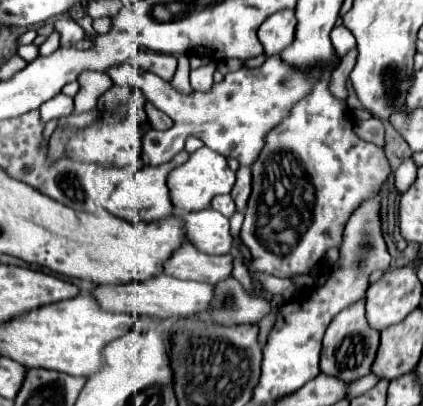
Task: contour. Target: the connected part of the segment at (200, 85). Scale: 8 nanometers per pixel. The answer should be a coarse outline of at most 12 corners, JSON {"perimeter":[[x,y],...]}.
{"perimeter":[[214,62],[190,72],[190,86],[206,92],[212,88]]}

